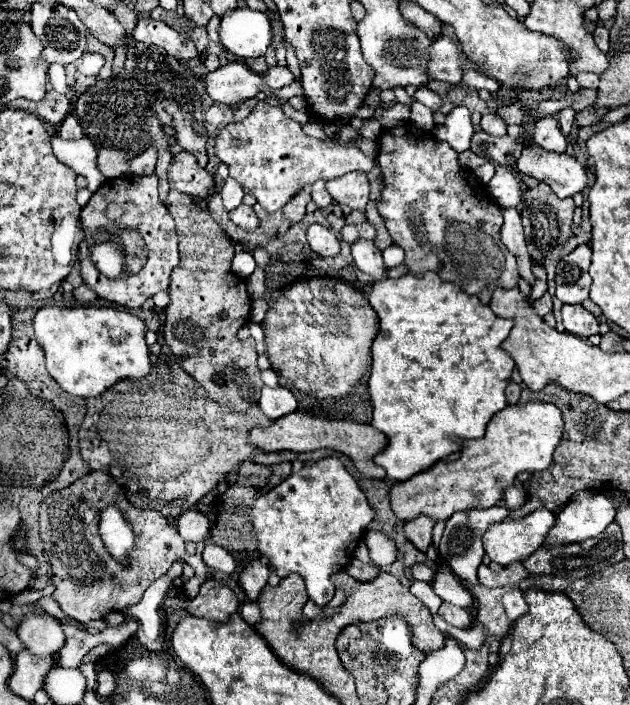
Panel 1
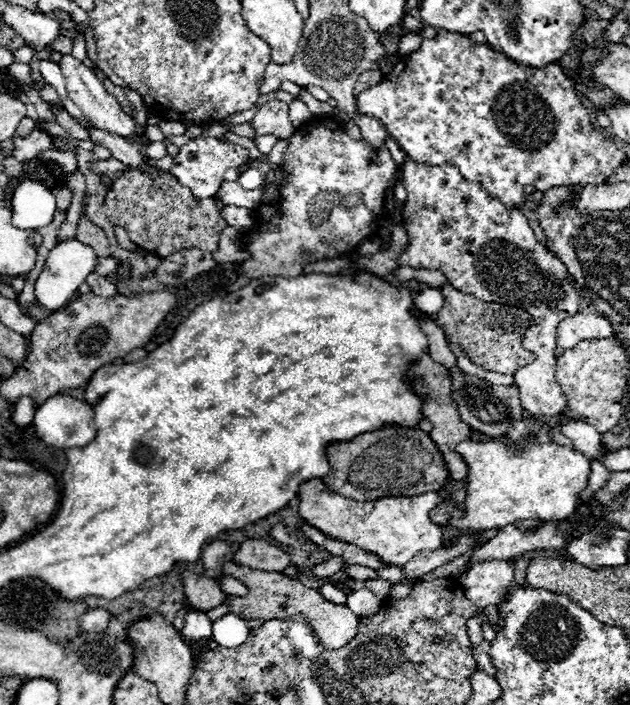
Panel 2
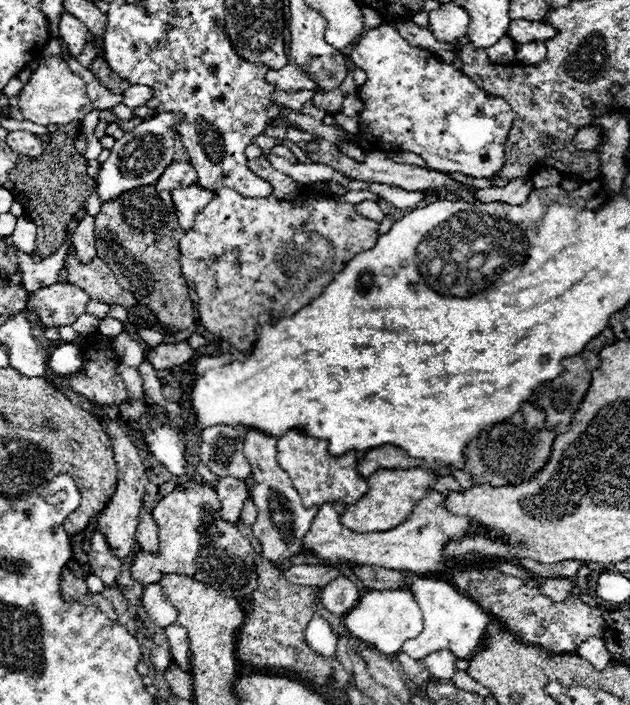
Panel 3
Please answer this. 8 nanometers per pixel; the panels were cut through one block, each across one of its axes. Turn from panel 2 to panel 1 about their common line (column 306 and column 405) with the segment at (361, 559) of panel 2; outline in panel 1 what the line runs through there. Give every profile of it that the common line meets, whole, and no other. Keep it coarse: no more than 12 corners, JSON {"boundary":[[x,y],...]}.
{"boundary":[[418,516],[404,524],[404,534],[420,552],[432,542],[436,522]]}

